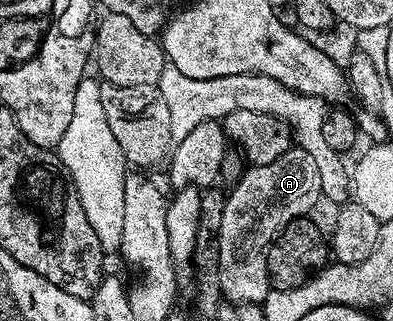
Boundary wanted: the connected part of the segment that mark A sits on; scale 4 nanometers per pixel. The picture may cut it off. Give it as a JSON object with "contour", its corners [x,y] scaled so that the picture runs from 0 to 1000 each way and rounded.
{"contour":[[[746,452],[735,470],[692,502],[690,514],[636,517],[616,530],[603,570],[573,611],[567,685],[557,713],[557,875],[565,922],[585,944],[672,947],[687,907],[682,882],[679,801],[684,766],[705,735],[738,701],[740,688],[789,667],[817,607],[817,555],[812,514],[802,514],[802,489],[771,461]]]}

